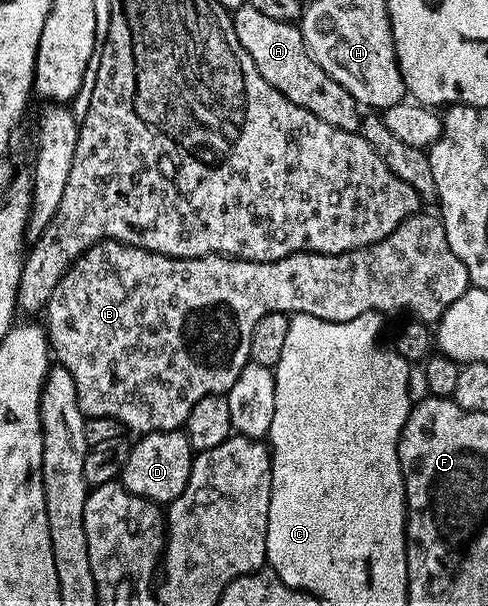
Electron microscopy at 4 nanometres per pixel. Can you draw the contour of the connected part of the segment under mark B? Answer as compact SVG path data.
M420 212L409 216L385 240L369 244L365 248L351 250L348 254L290 254L281 260L272 262L250 262L240 258L228 258L221 254L207 254L203 258L170 258L157 252L142 250L136 246L126 246L123 242L104 240L87 251L72 266L67 269L65 276L53 288L53 296L49 296L45 311L45 329L47 340L57 359L58 365L64 366L73 378L77 388L77 400L81 412L87 418L112 418L121 423L128 431L136 430L136 435L152 434L155 430L177 430L186 423L189 412L193 412L193 404L197 400L205 400L205 396L214 394L226 395L229 388L233 388L233 380L241 376L241 372L251 361L249 340L253 336L253 328L261 316L274 310L282 310L288 315L312 314L321 320L330 322L344 322L353 320L353 316L361 316L370 310L411 309L416 319L428 324L438 323L439 318L455 300L469 289L469 279L465 264L453 256L453 248L449 248L449 240L445 236L442 221L434 213Z

